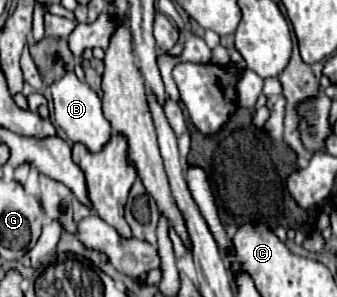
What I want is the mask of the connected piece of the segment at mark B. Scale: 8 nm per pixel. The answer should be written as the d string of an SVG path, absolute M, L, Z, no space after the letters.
M66 73L58 83L52 83L50 91L54 101L54 121L66 131L68 139L82 143L90 153L102 151L112 137L110 123L102 115L102 99L86 83L80 83L74 73Z

